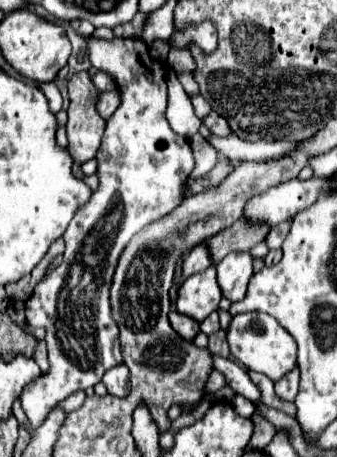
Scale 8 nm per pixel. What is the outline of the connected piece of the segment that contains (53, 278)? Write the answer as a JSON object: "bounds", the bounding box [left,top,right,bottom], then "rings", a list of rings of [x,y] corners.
{"bounds":[22,35,194,433],"rings":[[[88,35],[86,55],[92,67],[104,71],[116,81],[116,87],[120,91],[120,105],[112,113],[112,117],[106,119],[102,145],[96,153],[98,161],[96,175],[100,183],[92,191],[92,197],[76,211],[76,215],[68,223],[68,229],[62,233],[62,239],[66,243],[62,263],[56,269],[52,269],[52,273],[44,275],[36,283],[32,295],[26,299],[26,321],[30,327],[42,327],[46,331],[44,341],[48,345],[48,363],[50,363],[48,373],[36,377],[36,381],[32,381],[32,385],[26,385],[22,393],[22,409],[30,421],[32,433],[46,421],[48,413],[56,407],[56,403],[64,401],[78,389],[94,387],[96,383],[102,381],[102,369],[110,369],[122,363],[118,327],[110,315],[108,301],[108,289],[112,283],[114,267],[132,235],[136,235],[148,223],[168,215],[174,207],[180,205],[182,183],[186,181],[188,173],[194,167],[194,155],[188,139],[176,135],[164,117],[168,95],[166,65],[148,55],[148,45],[142,39],[122,39],[122,37],[98,39],[94,35]]]}

